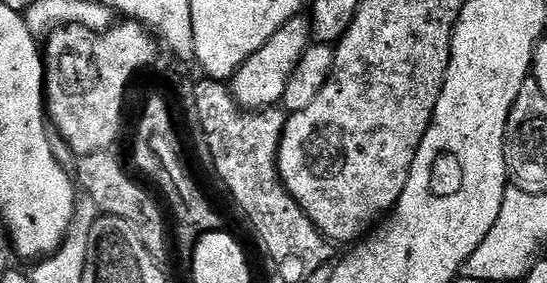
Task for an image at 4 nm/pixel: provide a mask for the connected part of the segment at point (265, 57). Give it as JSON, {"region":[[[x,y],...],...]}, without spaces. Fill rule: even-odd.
{"region":[[[297,16],[278,28],[278,32],[274,32],[274,36],[270,36],[270,40],[266,40],[230,79],[230,89],[238,105],[246,110],[266,110],[283,103],[286,84],[312,41],[312,24],[307,17]]]}

